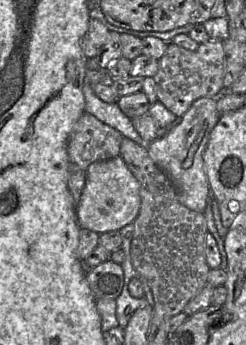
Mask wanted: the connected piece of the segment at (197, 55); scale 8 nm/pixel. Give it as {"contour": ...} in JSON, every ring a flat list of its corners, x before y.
{"contour":[[210,39,193,51,170,41,158,62,159,68,153,77,158,101,177,117,182,118,197,99,215,96,224,88,225,53,221,40]]}

